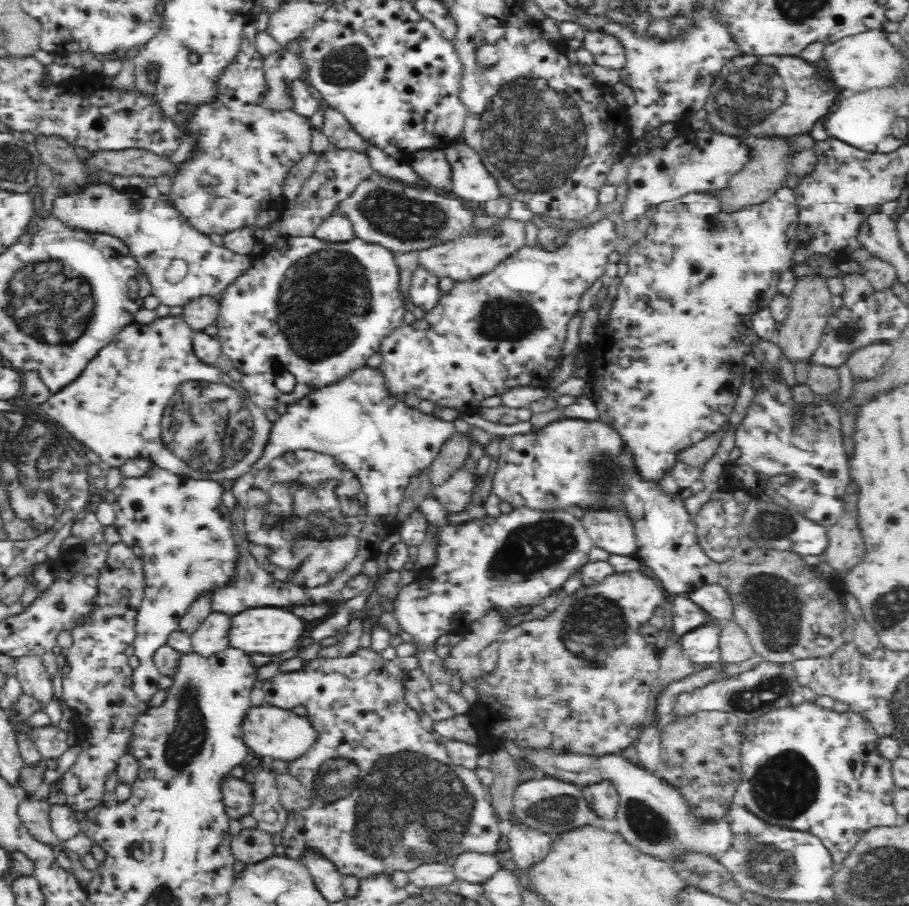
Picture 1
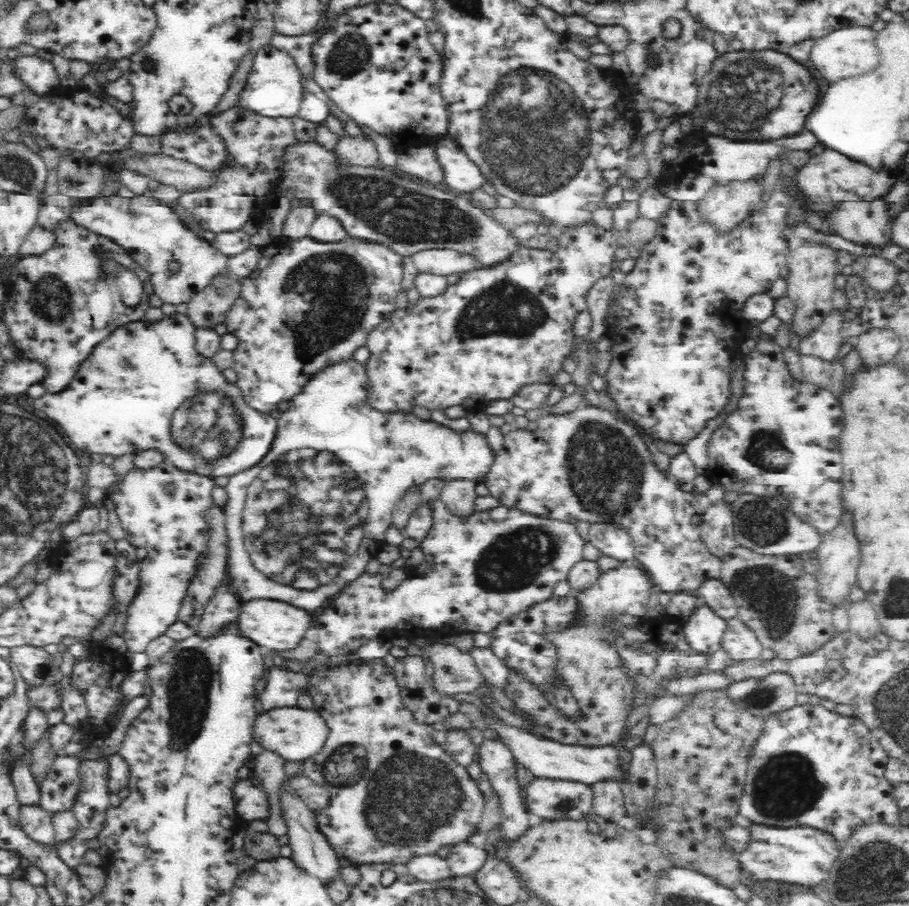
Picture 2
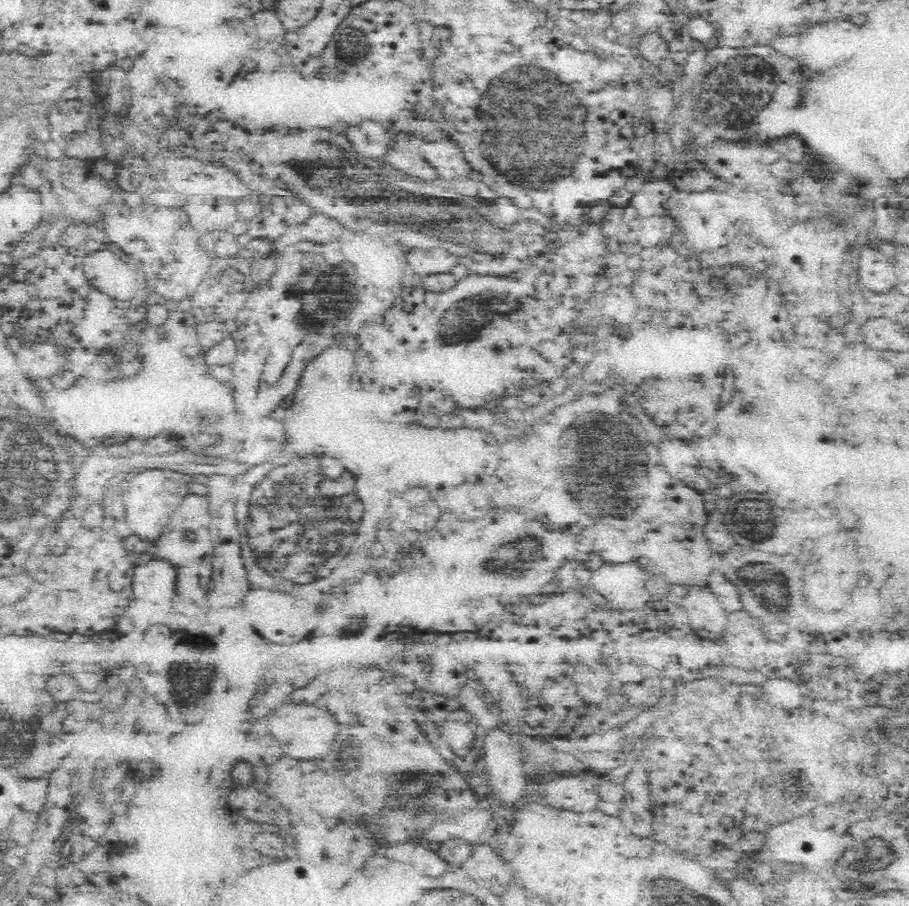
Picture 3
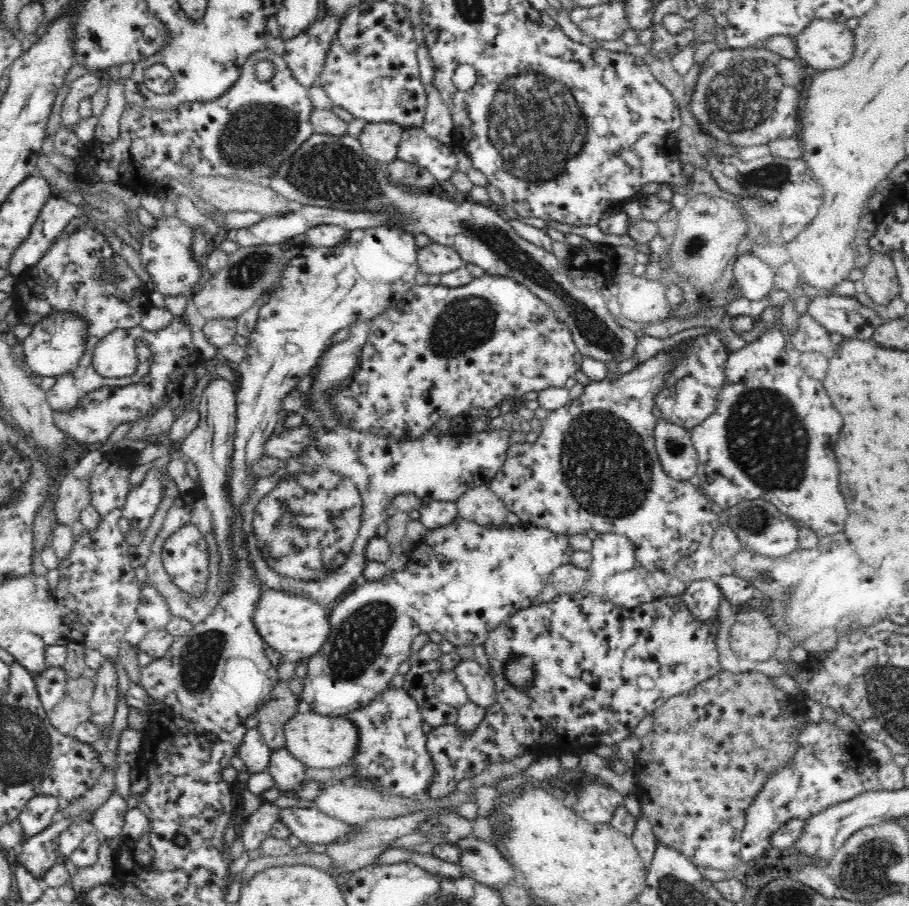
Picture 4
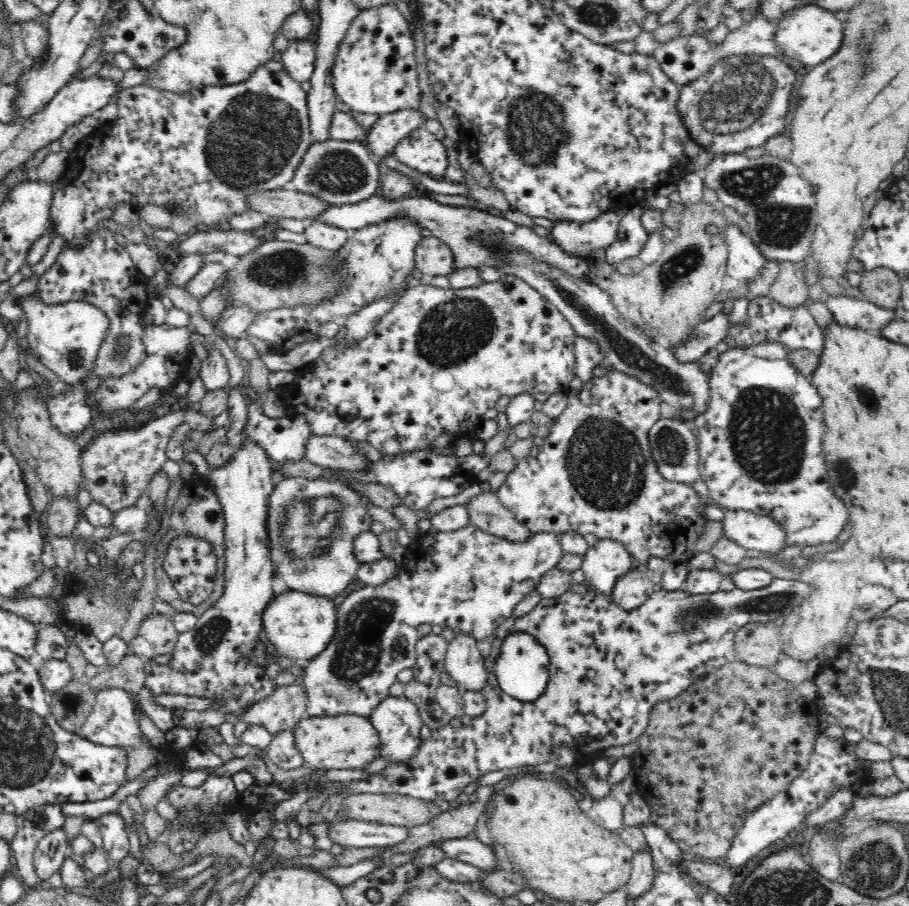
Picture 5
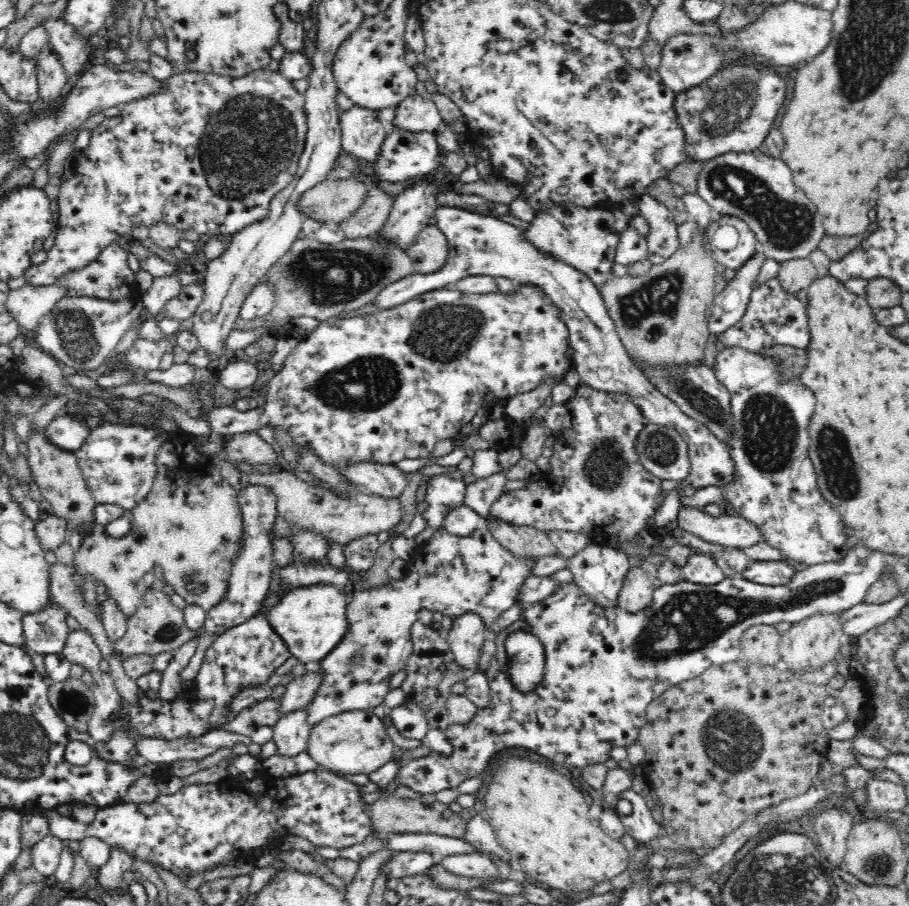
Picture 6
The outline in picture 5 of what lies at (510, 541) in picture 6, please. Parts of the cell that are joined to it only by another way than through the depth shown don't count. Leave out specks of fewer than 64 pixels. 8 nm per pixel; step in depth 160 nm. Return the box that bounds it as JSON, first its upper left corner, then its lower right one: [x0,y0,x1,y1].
[465,488,532,542]

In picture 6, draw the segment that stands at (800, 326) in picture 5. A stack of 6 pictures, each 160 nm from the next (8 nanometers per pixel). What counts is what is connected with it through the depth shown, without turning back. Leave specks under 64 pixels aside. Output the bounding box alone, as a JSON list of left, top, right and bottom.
[718,277,812,353]

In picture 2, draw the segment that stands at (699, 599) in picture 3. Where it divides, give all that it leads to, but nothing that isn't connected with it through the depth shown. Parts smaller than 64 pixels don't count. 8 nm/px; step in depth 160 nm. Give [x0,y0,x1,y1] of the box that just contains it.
[683,603,727,654]

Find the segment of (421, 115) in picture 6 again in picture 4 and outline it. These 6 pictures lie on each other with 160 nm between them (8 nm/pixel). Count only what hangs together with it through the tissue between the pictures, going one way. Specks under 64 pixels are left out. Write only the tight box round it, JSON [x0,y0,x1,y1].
[353,122,403,165]

